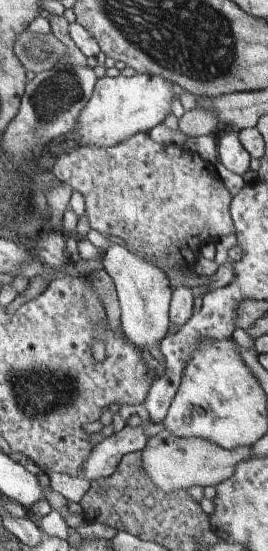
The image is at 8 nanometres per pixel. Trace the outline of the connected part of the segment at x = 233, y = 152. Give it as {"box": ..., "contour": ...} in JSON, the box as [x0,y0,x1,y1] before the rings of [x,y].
{"box":[218,130,251,175],"contour":[[[227,130],[218,141],[218,157],[224,167],[239,175],[250,175],[251,156],[242,146],[239,131]]]}

